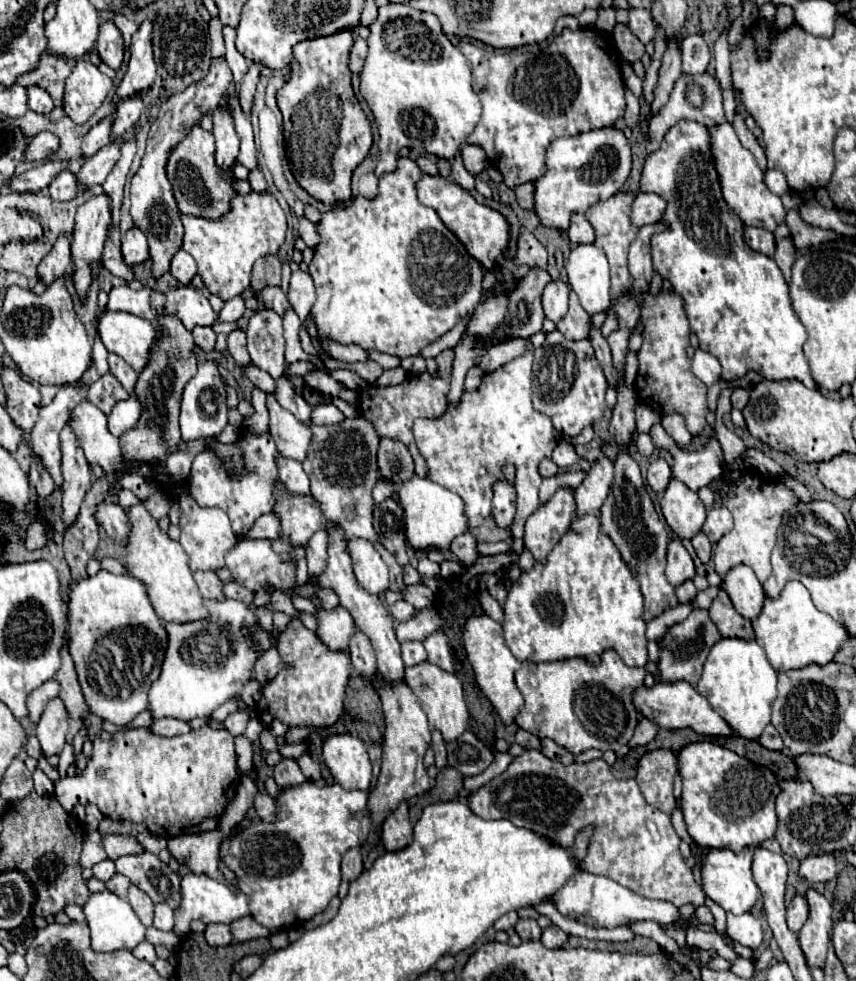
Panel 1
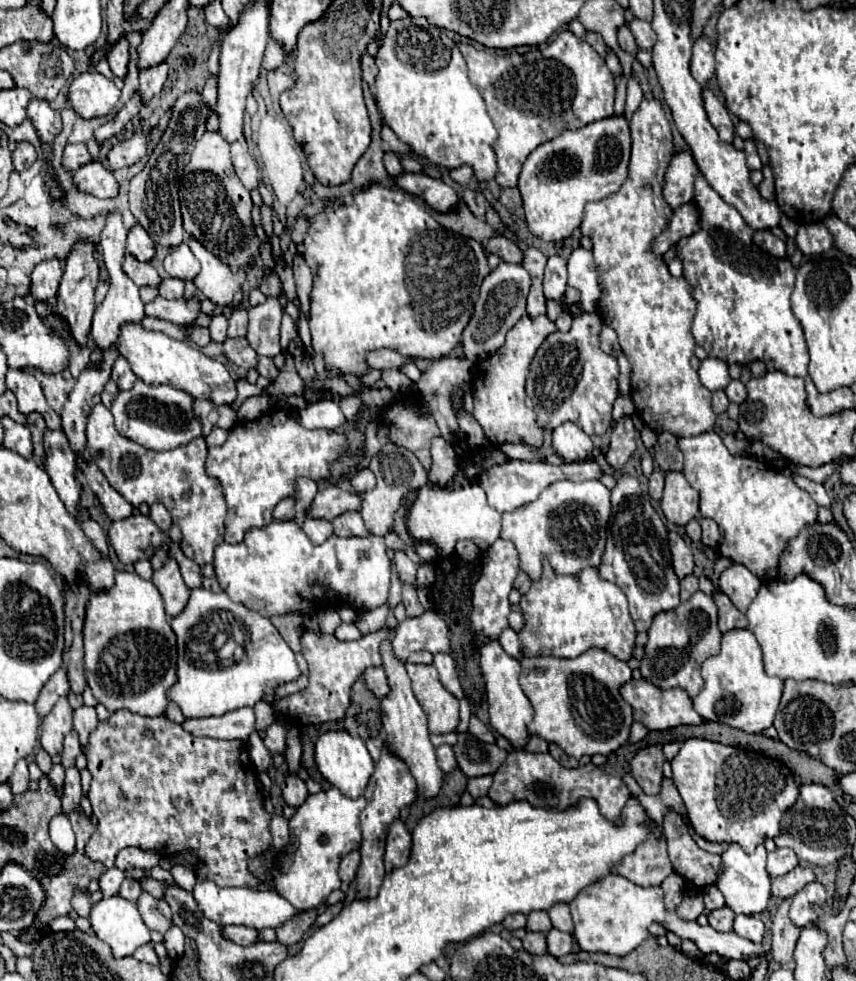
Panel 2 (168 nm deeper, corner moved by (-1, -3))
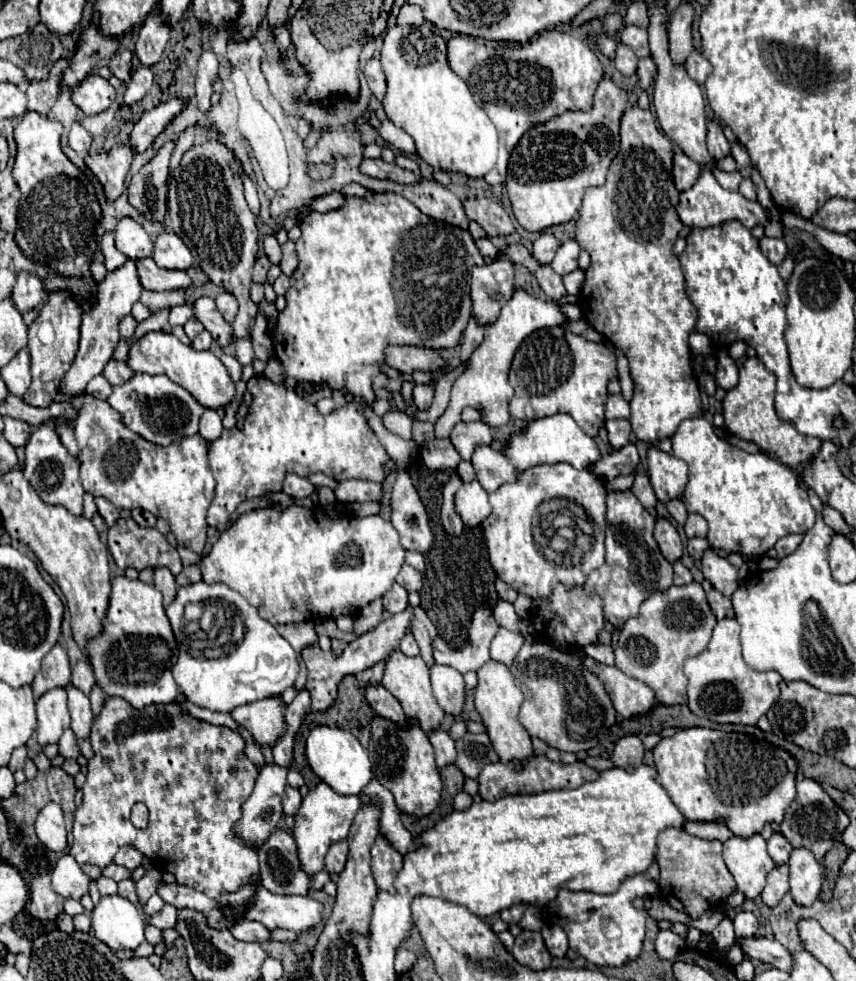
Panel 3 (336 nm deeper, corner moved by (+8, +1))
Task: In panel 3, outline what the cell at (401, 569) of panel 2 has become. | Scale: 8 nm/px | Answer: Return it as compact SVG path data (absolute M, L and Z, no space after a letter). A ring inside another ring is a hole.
M404 564L404 566L400 568L400 574L396 576L396 582L398 582L400 586L404 586L408 592L416 592L416 590L422 588L422 574L420 574L416 568Z

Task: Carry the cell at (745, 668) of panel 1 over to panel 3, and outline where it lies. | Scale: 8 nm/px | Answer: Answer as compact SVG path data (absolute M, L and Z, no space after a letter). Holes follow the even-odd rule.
M730 618L716 624L712 640L700 656L686 660L684 674L688 678L688 708L696 716L720 724L730 722L744 726L756 726L756 722L770 710L780 694L778 682L782 680L778 672L758 672L742 660L738 622Z

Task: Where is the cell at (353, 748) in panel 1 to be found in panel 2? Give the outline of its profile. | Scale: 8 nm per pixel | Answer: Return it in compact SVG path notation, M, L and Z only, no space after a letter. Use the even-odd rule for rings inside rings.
M329 730L319 736L315 744L315 762L327 782L339 788L347 798L359 798L375 770L375 762L367 752L365 742L359 736L351 736L347 730Z

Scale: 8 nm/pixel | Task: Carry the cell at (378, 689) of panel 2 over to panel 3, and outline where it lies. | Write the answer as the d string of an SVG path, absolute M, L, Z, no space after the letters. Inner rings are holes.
M376 684L376 686L364 686L364 692L366 692L366 700L368 704L384 718L388 720L394 720L396 724L404 726L406 722L406 714L400 706L400 702L382 686L382 684Z

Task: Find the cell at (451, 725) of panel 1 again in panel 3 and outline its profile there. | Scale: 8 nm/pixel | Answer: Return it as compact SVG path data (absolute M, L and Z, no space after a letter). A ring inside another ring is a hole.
M394 650L390 654L388 664L386 664L384 678L382 678L382 686L404 706L404 712L410 718L418 718L420 728L424 732L432 732L432 730L436 730L442 724L444 710L440 708L440 704L436 702L436 698L432 694L430 678L428 678L428 666L424 664L424 660L420 656L410 658L410 656L404 656L400 650Z

